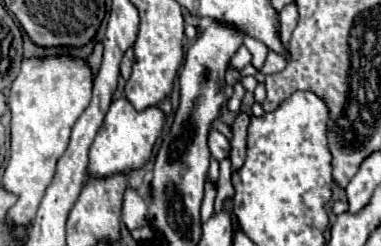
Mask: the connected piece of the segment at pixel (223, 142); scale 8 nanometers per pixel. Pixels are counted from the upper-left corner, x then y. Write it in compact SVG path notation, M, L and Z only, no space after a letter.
M210 130L208 148L210 148L210 154L216 160L222 160L222 158L226 158L230 154L230 140L224 134L220 134L218 130Z

